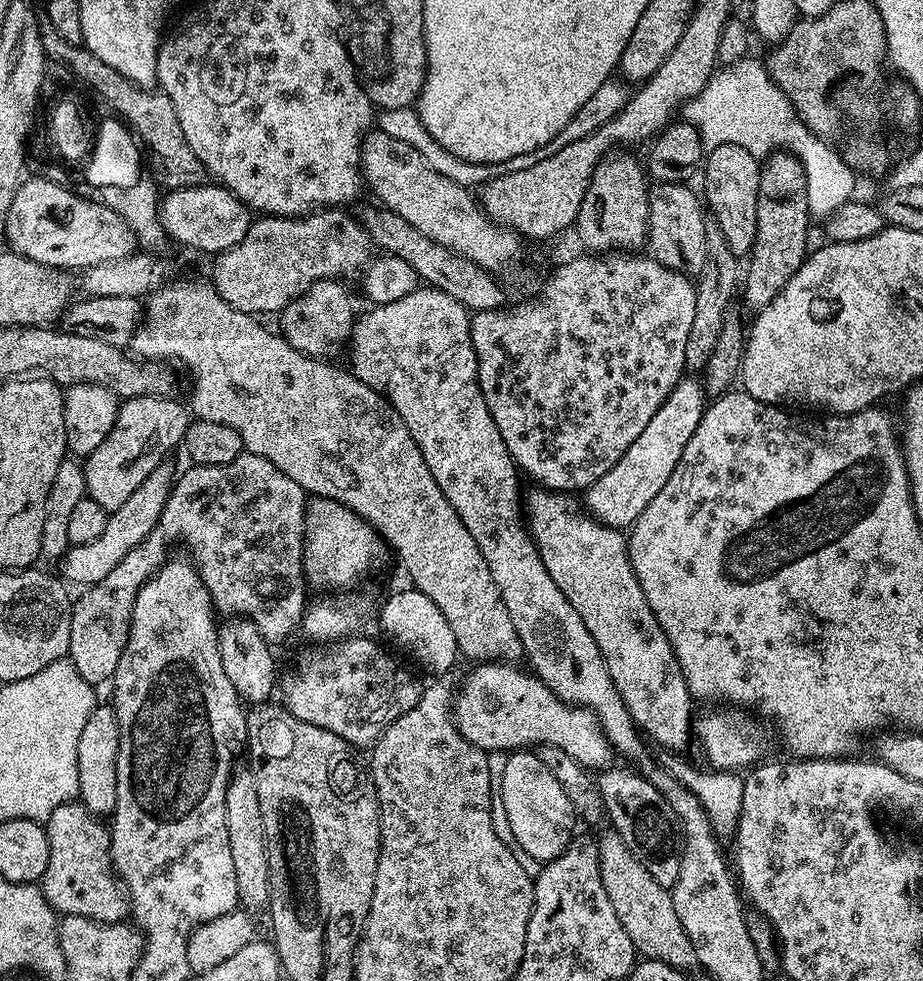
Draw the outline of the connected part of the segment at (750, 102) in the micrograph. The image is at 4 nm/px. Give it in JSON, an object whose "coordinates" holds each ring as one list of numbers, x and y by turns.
{"coordinates":[[753,58,735,60,727,66,717,67,712,77,706,82,699,96,695,96,683,105,682,116,689,124,697,128,701,136,701,142,705,149,711,150,723,144,742,146,750,150,757,158,767,157,769,154,783,150,797,156,806,176,806,198,808,210,813,217,822,216,828,218,833,212,839,210,845,203,853,199,852,191,856,188,856,176,844,165,844,160,831,148,829,141,822,136,815,136,800,120,800,115,794,110,794,106,782,94,782,90,768,77,768,69]]}

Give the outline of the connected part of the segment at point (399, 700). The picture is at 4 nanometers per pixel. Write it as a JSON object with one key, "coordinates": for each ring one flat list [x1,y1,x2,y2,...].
{"coordinates":[[349,637,302,655,292,674,282,684,283,703,292,716,336,734,354,748,375,745,385,729,417,705,424,689,422,683,412,673,406,672,378,643,362,637]]}

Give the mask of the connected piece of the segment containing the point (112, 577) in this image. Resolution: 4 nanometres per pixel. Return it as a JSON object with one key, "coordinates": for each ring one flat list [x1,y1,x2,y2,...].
{"coordinates":[[249,452,241,453,238,458,222,466,206,466,205,464,201,464,191,465,188,468,189,469,181,477,179,475,175,479,171,494,168,495,166,506,163,507,162,514,159,516,154,530,150,530,148,537,138,546,134,546,134,550,130,550,130,554,126,554,126,558,122,558,122,562,118,562,118,566,114,566,114,570,110,570,110,574,106,574,106,578,102,578,102,582,87,585,87,587,81,591,84,593,78,598,75,597,72,606,70,646,68,647,67,659,71,660,73,666,78,670,78,674,82,674,82,678,86,678,86,682,90,682,93,686,101,686,100,684,107,685,109,681,111,681,112,675,116,672,116,667,118,666,118,658,122,658,122,650,128,641,128,631,130,630,132,611,134,610,134,602,136,601,138,590,163,566,165,560,169,559,170,552,168,552,168,550,175,540,184,542,190,548,192,552,190,556,193,564,196,565,197,572,202,578,207,592,211,594,213,607,221,615,230,618,245,618,251,620,258,626,259,633,271,644,278,644,278,642,286,639,299,626,302,620,307,590,303,563,304,516,307,512,307,492,304,491,304,488,300,487,298,482,294,482,292,478,288,478,286,474,278,470,269,459]]}

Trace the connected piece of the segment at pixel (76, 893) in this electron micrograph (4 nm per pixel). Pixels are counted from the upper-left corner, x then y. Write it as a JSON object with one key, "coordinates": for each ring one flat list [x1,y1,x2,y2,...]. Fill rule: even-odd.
{"coordinates":[[79,802,58,806,46,821,50,862,42,887,48,904,58,914,81,916,99,924,119,924,129,915,130,901,112,867,109,825]]}

